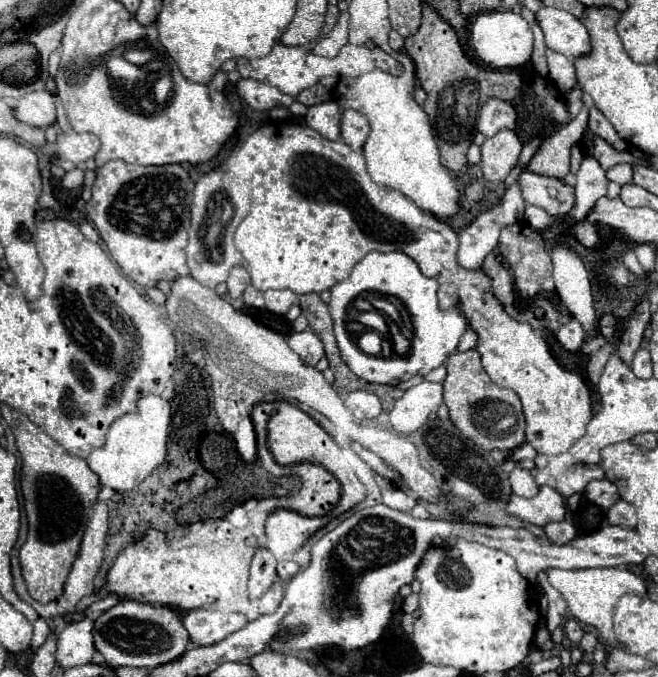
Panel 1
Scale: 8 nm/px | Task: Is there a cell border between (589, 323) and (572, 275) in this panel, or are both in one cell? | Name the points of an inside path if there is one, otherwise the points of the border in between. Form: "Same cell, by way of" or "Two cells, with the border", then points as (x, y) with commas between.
Same cell, by way of (580, 299)

